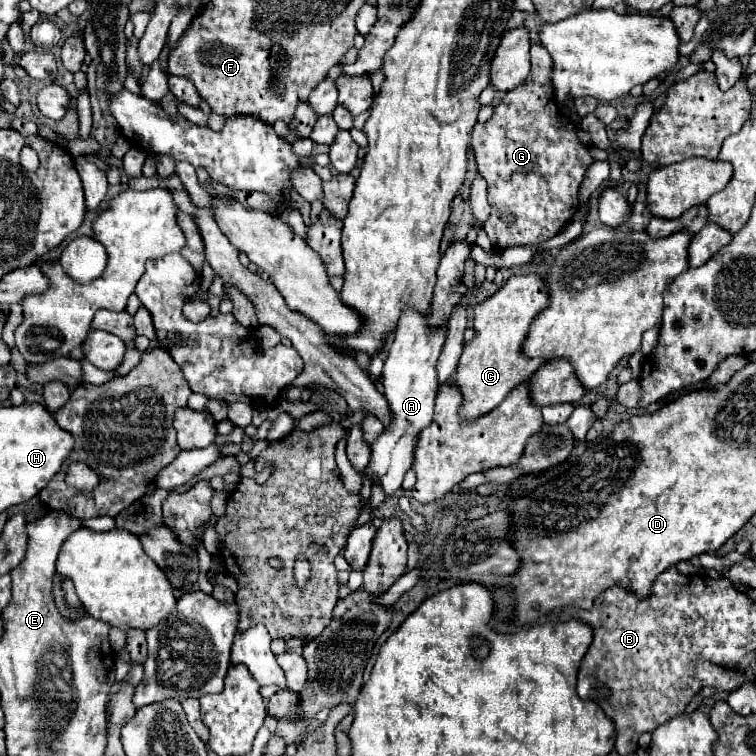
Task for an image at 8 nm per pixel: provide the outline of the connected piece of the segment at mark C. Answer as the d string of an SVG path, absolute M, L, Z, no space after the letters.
M517 275L511 277L495 295L475 305L473 329L475 337L463 345L463 353L457 365L457 375L451 385L459 387L463 403L459 415L463 419L475 419L491 409L495 409L509 391L527 381L543 363L543 359L521 357L521 345L527 337L533 317L547 307L545 281L537 275Z

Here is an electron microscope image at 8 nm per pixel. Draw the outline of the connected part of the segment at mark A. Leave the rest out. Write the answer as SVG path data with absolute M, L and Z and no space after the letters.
M405 309L395 331L395 341L391 343L389 353L385 357L381 383L383 383L383 395L389 405L391 423L371 443L371 459L365 469L371 483L381 485L385 497L395 495L401 489L403 477L413 463L413 447L415 447L417 435L433 419L435 395L439 389L435 365L437 365L441 347L445 343L445 331L447 327L441 327L439 331L431 331L429 317L419 315L415 309Z

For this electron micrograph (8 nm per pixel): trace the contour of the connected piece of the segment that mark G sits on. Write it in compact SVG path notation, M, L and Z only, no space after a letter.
M531 43L531 71L525 83L505 93L489 121L473 127L477 171L487 181L491 203L491 215L483 229L499 249L535 245L555 237L577 213L577 191L593 163L589 149L577 139L573 121L561 117L549 77L549 53L539 43Z

